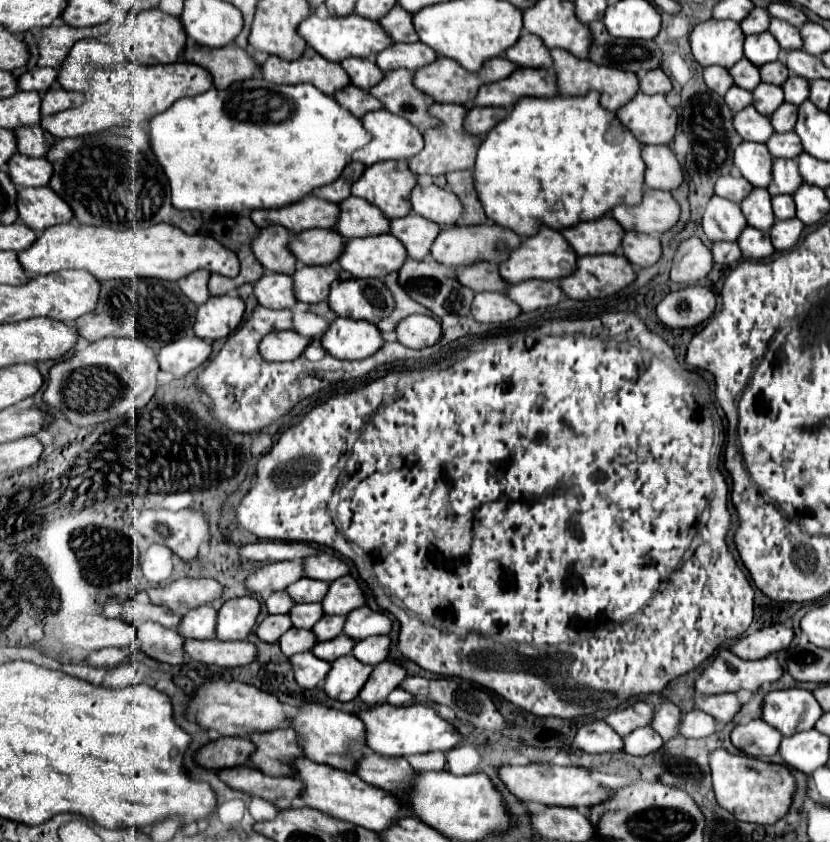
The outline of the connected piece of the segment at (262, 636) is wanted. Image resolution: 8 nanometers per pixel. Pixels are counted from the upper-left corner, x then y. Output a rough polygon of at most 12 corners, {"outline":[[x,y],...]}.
{"outline":[[267,616],[255,630],[263,642],[277,642],[291,626],[289,616]]}

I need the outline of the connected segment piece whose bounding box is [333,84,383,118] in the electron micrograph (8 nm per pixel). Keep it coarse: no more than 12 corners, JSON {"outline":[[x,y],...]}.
{"outline":[[353,84],[333,94],[343,108],[361,118],[383,108],[369,92]]}

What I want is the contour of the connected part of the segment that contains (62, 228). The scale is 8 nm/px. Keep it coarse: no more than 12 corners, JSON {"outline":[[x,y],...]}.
{"outline":[[57,224],[17,254],[29,276],[237,276],[237,256],[171,224]]}

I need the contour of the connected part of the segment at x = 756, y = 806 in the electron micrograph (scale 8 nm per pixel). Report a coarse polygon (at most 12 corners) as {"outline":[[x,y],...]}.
{"outline":[[709,754],[717,802],[737,820],[775,824],[791,806],[783,764]]}

